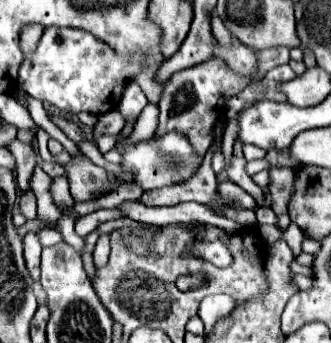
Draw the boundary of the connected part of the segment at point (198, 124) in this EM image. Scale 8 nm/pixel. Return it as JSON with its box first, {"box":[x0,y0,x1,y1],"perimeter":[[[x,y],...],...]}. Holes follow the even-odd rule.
{"box":[156,58,250,154],"perimeter":[[[212,58],[204,64],[198,64],[194,68],[172,74],[172,78],[168,80],[168,84],[164,88],[162,100],[158,102],[160,124],[158,124],[156,134],[164,136],[166,132],[172,132],[172,130],[182,132],[182,134],[186,132],[190,136],[188,140],[194,144],[194,148],[200,154],[206,154],[206,150],[210,148],[210,144],[214,140],[212,132],[214,132],[220,116],[224,114],[226,102],[232,96],[236,96],[240,90],[244,90],[248,84],[250,84],[250,80],[244,80],[240,74],[232,72],[220,58]],[[194,94],[196,94],[196,98],[194,98]]]}

